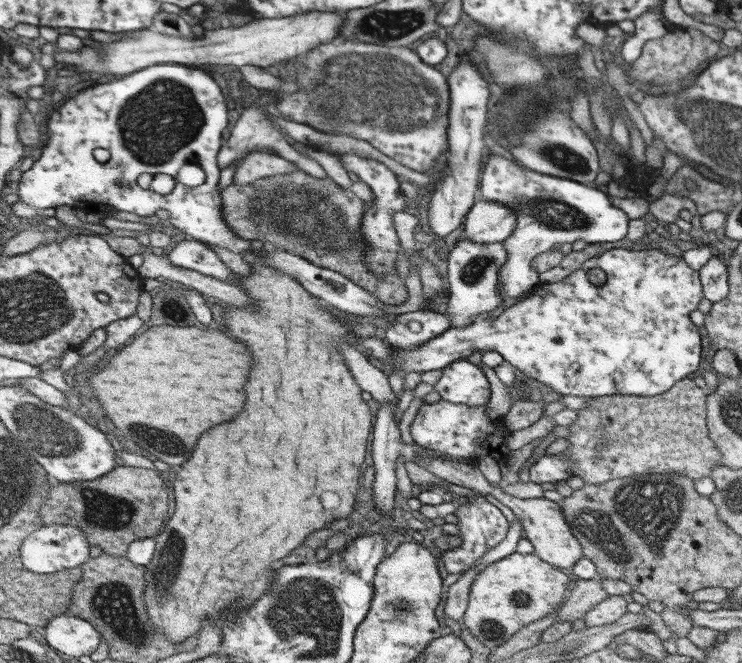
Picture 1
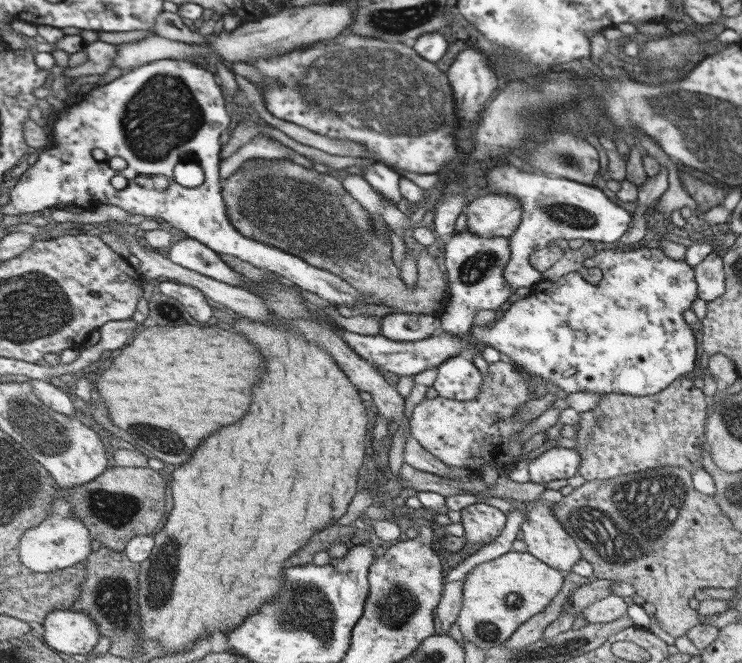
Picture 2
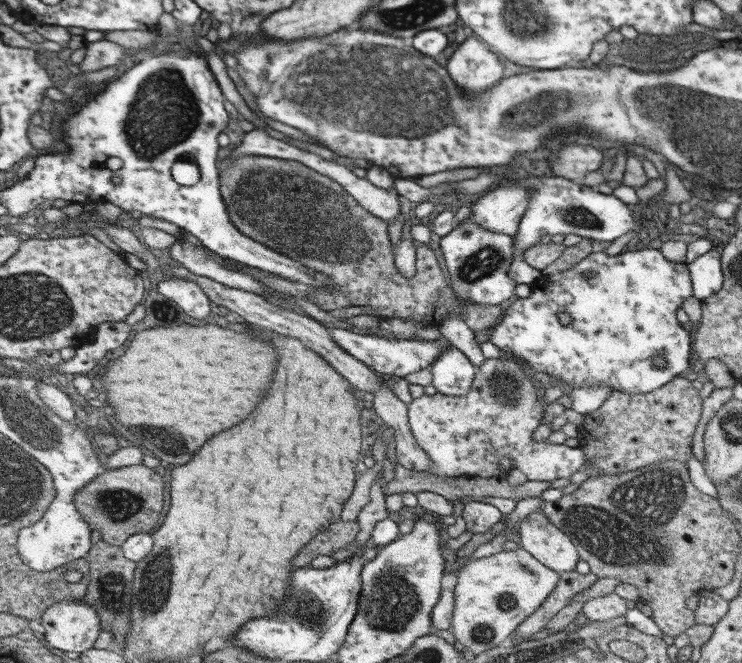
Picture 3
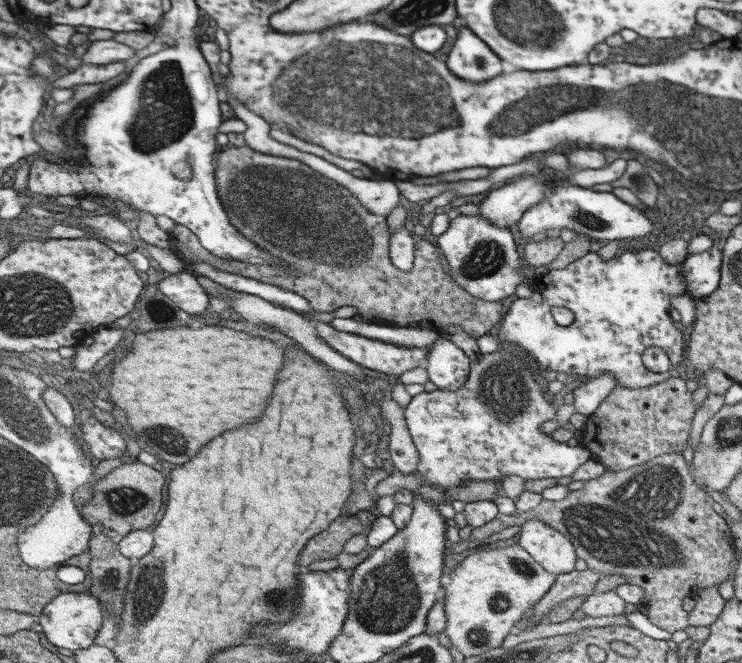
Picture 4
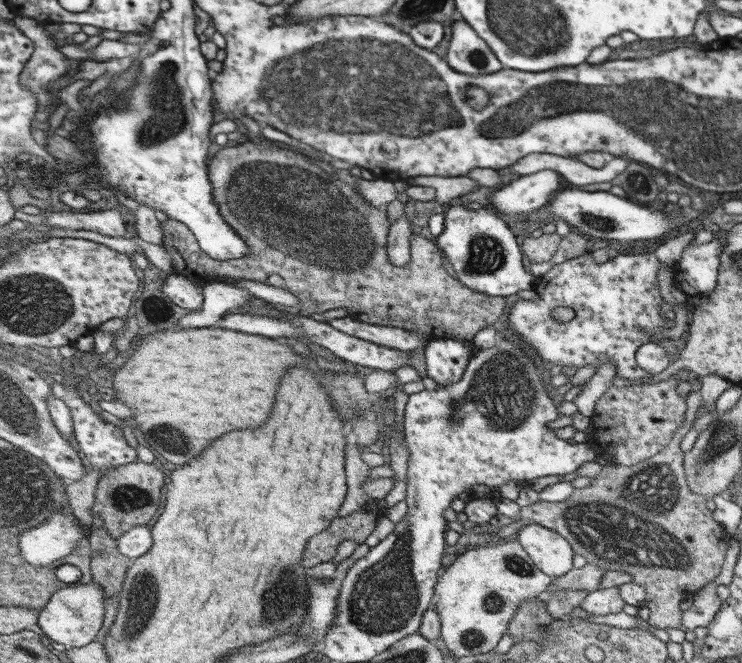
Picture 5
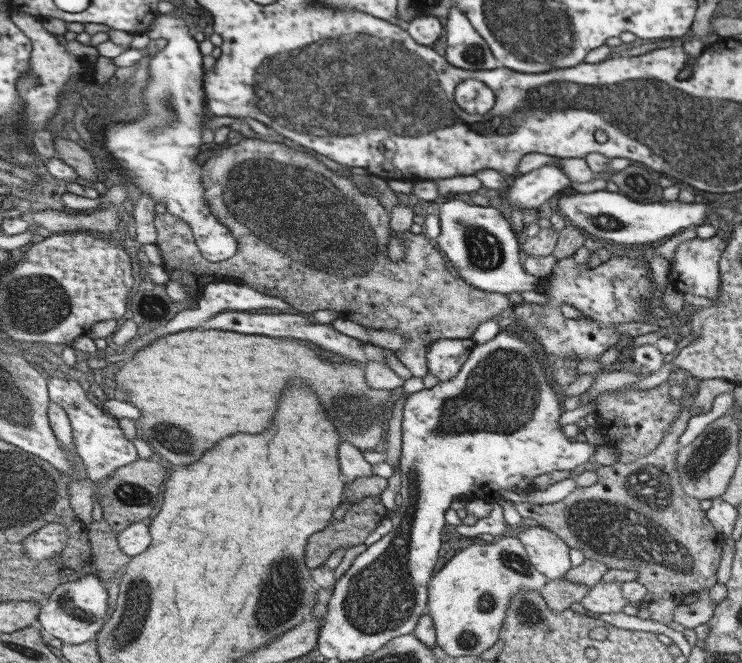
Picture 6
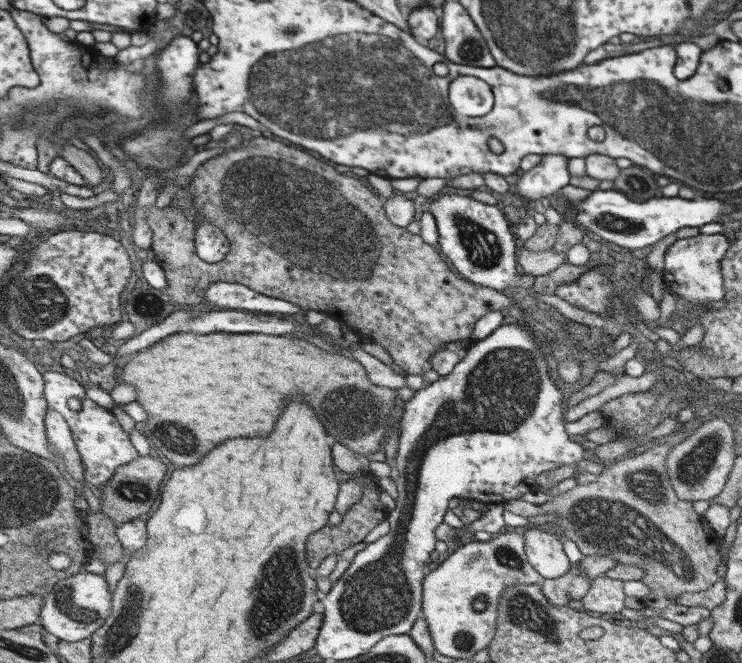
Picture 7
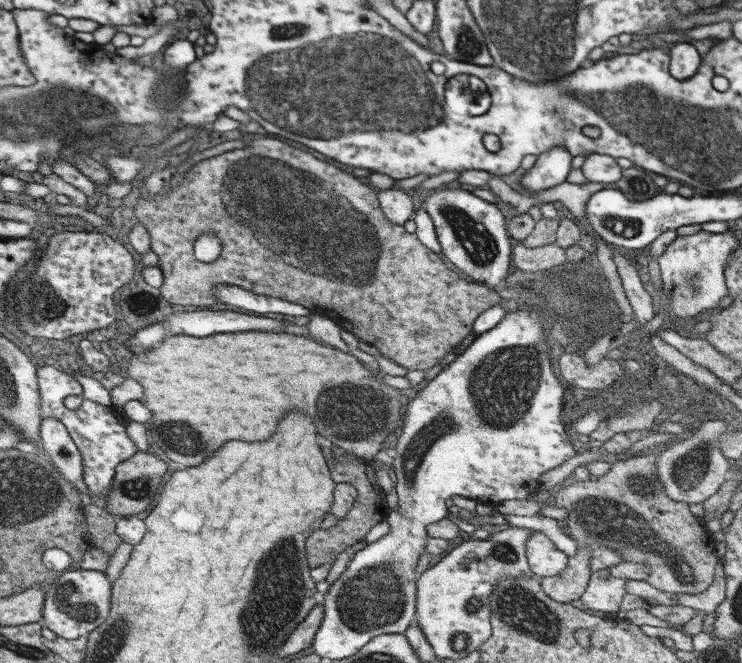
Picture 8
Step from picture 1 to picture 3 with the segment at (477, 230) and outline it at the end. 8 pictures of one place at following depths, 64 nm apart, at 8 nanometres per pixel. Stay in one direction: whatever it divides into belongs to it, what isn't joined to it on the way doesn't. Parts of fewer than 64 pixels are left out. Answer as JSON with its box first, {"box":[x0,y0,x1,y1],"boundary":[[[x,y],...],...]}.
{"box":[469,185,530,235],"boundary":[[[522,185],[501,186],[498,189],[488,191],[487,194],[482,195],[470,206],[472,215],[469,220],[478,223],[484,229],[490,229],[490,231],[498,231],[509,235],[516,234],[520,220],[524,217],[529,206],[529,200],[530,193],[528,193],[526,187],[522,187]]]}

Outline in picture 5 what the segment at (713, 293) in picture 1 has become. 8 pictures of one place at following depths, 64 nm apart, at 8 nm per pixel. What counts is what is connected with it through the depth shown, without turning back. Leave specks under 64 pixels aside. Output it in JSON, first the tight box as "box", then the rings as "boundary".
{"box":[674,242,722,295],"boundary":[[[722,242],[688,243],[675,265],[674,284],[687,295],[709,295],[719,284]]]}

